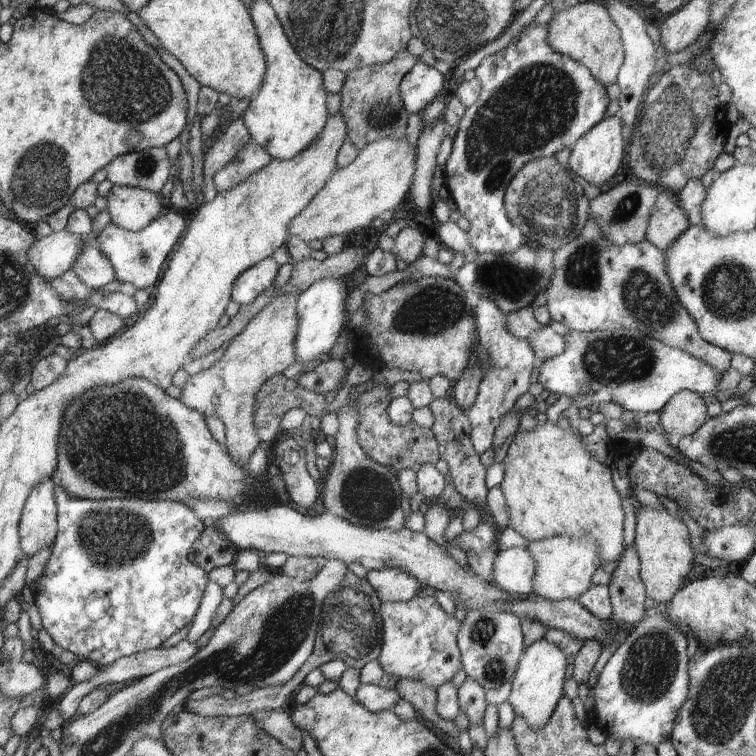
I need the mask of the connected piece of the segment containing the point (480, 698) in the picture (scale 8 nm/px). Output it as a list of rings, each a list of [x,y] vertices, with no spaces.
[[[470,677],[462,683],[457,690],[459,698],[459,707],[461,712],[466,715],[469,724],[478,724],[483,722],[484,712],[488,708],[486,703],[487,690]]]

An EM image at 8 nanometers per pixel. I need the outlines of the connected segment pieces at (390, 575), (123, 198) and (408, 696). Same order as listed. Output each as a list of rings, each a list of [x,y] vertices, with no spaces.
[[[400,569],[369,570],[366,580],[374,587],[379,599],[388,601],[410,600],[422,588],[419,580]]]
[[[114,185],[106,196],[111,222],[129,231],[146,228],[164,212],[158,194],[138,187]]]
[[[402,679],[395,686],[400,693],[401,698],[410,702],[415,708],[418,716],[426,723],[432,724],[436,730],[444,732],[450,738],[458,738],[459,728],[452,722],[444,720],[436,712],[437,690],[431,686],[425,685],[416,679]]]

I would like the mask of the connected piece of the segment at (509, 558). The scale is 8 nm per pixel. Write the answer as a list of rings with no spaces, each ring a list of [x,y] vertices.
[[[510,547],[496,552],[493,580],[499,589],[516,595],[534,592],[535,559],[526,548]]]

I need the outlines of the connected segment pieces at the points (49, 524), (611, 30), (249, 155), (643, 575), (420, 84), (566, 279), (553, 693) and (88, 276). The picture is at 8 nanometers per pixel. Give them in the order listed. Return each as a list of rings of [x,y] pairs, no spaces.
[[[57,477],[37,485],[27,499],[19,524],[22,557],[31,557],[50,547],[58,536],[58,505],[55,499]]]
[[[583,2],[566,8],[552,16],[548,22],[548,40],[556,52],[572,57],[587,65],[600,84],[617,82],[620,67],[626,60],[626,49],[623,47],[622,33],[605,6],[597,2]]]
[[[254,139],[240,147],[239,154],[232,162],[214,173],[213,181],[217,192],[226,192],[238,186],[243,180],[263,169],[273,156]]]
[[[644,506],[636,511],[634,548],[640,559],[639,575],[647,596],[656,602],[670,602],[682,590],[686,576],[694,566],[694,550],[690,546],[688,528],[682,519],[674,518],[666,508],[649,509]]]
[[[419,61],[402,80],[399,92],[408,112],[422,112],[444,88],[444,76],[436,68]]]
[[[588,219],[587,226],[579,232],[578,238],[565,243],[553,250],[555,254],[555,272],[551,284],[548,286],[545,307],[552,320],[564,324],[570,331],[591,333],[592,331],[612,331],[616,329],[642,330],[658,339],[669,347],[683,350],[693,357],[699,358],[706,364],[716,368],[723,375],[730,368],[730,358],[733,354],[727,349],[712,345],[704,339],[693,316],[687,311],[679,298],[675,295],[671,277],[668,272],[666,252],[656,248],[645,238],[636,244],[624,246],[610,246],[599,231],[594,219]]]
[[[542,638],[531,647],[526,647],[524,658],[520,659],[518,668],[512,678],[512,689],[507,700],[512,705],[516,717],[523,718],[532,729],[543,729],[558,708],[562,699],[562,686],[566,678],[566,653],[555,644]]]
[[[96,242],[86,245],[71,268],[91,289],[101,289],[115,278],[113,266]]]

